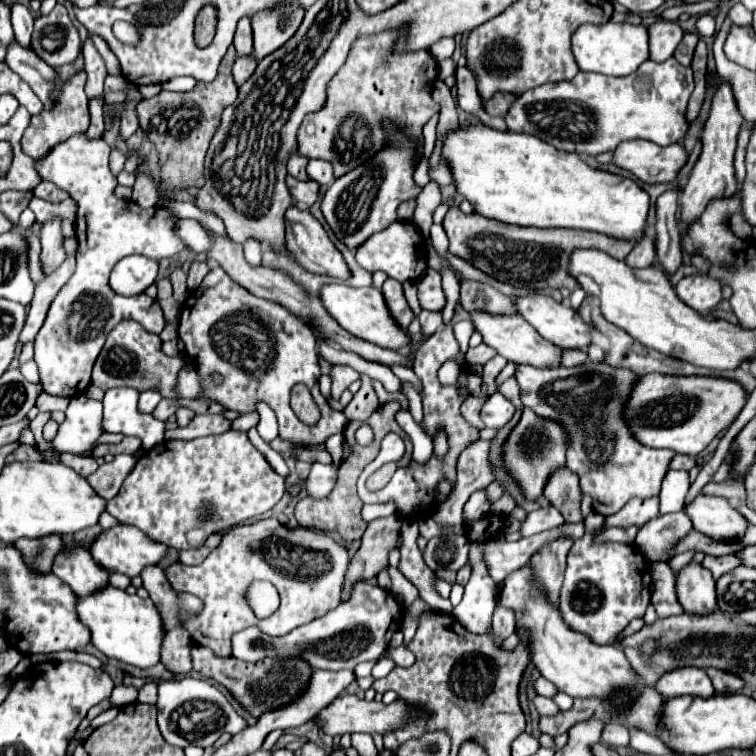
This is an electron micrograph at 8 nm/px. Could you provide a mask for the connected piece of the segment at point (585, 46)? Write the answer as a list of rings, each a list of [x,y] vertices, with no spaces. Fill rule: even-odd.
[[[586,24],[580,26],[572,38],[572,52],[580,66],[586,72],[600,72],[608,76],[628,76],[634,74],[642,62],[650,58],[648,50],[648,28],[634,24]]]

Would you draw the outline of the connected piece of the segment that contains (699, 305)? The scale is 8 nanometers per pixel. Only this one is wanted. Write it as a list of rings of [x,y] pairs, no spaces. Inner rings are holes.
[[[698,274],[682,278],[676,284],[676,294],[684,304],[694,308],[696,312],[708,312],[722,300],[720,288],[722,284],[718,280],[712,280],[706,274]]]

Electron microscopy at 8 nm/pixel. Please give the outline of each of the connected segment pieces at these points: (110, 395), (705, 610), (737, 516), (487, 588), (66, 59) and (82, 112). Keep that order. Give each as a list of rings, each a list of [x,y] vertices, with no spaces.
[[[112,388],[104,394],[104,426],[106,432],[122,432],[142,440],[142,448],[150,450],[164,440],[166,424],[138,408],[140,392],[134,388]]]
[[[690,562],[676,576],[678,582],[678,600],[684,610],[698,616],[708,616],[718,608],[716,598],[716,580],[700,564]]]
[[[700,494],[686,508],[686,514],[698,532],[714,538],[716,542],[740,540],[748,530],[746,518],[736,508],[732,508],[726,498]]]
[[[484,542],[470,544],[470,566],[472,566],[472,576],[466,584],[464,598],[452,610],[452,616],[456,616],[458,622],[466,626],[466,630],[474,634],[484,634],[486,628],[490,626],[490,618],[498,602],[496,584],[486,570]]]
[[[58,4],[48,16],[36,18],[32,34],[32,50],[50,66],[72,64],[82,48],[78,30],[72,26],[68,10]]]
[[[80,72],[78,76],[74,76],[70,82],[64,84],[62,94],[58,96],[58,106],[54,106],[54,110],[50,112],[42,112],[38,116],[32,116],[30,126],[26,128],[26,134],[22,136],[22,150],[32,156],[34,160],[42,154],[46,154],[46,150],[50,150],[52,146],[68,140],[70,136],[86,130],[90,126],[90,112],[88,112],[88,98],[84,94],[84,82],[86,82],[86,74]]]

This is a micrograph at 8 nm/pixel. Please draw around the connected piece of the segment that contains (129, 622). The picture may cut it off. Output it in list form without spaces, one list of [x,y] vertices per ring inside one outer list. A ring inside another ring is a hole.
[[[108,586],[88,598],[78,598],[78,616],[82,616],[82,622],[90,628],[92,644],[108,658],[136,668],[152,668],[160,662],[166,628],[160,610],[150,598],[142,600],[136,594]]]

